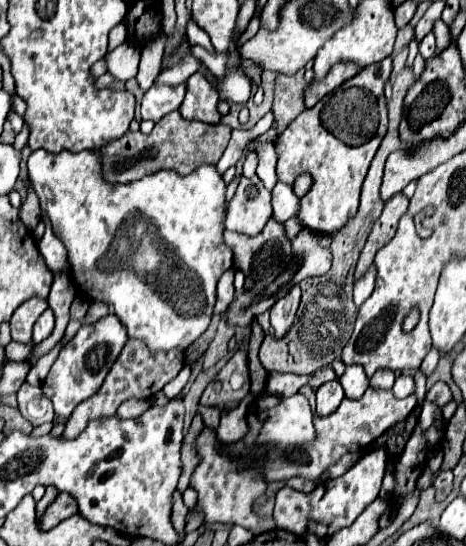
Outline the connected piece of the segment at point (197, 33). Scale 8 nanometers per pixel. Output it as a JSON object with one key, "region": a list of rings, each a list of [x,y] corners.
{"region":[[[189,19],[189,23],[187,24],[187,37],[190,43],[190,46],[200,45],[206,48],[212,54],[216,54],[213,46],[211,45],[211,41],[209,36],[205,31],[201,28],[197,27],[197,24],[193,21],[193,19]]]}

